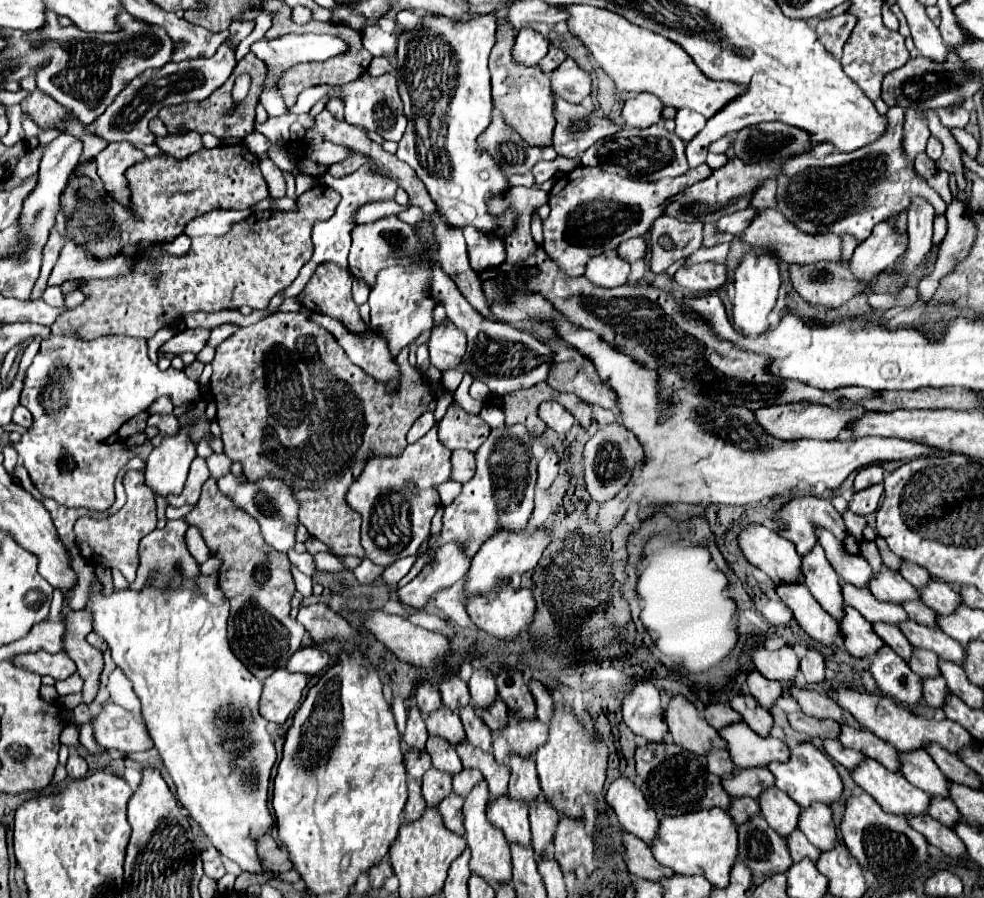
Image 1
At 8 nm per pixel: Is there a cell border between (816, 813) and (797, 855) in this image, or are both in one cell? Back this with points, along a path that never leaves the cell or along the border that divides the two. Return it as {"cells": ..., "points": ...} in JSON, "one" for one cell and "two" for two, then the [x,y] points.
{"cells":"two","points":[[799,830],[802,833],[804,833],[804,835],[808,838],[808,841],[812,843],[812,845],[815,845],[818,849],[821,849],[823,852]]}

